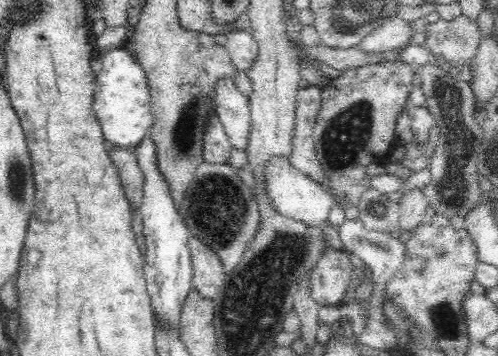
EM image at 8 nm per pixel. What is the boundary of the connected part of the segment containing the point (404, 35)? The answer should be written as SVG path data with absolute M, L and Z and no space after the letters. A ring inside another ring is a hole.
M393 16L387 18L376 30L364 36L362 41L356 46L358 50L368 52L368 54L379 54L394 50L398 47L406 47L412 38L412 26L402 18Z

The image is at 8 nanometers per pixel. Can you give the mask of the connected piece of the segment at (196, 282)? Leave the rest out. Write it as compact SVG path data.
M190 235L187 243L192 259L193 288L202 295L202 298L214 298L225 276L222 261L206 243L202 242L202 239Z

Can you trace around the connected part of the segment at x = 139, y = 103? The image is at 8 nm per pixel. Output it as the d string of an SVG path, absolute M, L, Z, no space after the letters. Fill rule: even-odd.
M113 47L97 63L93 110L108 144L133 149L141 144L153 124L148 77L130 47Z

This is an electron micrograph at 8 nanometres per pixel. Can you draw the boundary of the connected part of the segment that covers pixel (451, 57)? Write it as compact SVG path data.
M460 15L452 20L437 20L425 25L425 43L424 45L429 50L434 58L442 58L452 66L470 65L472 58L476 55L477 48L480 45L481 37L478 21L468 21L468 17Z

